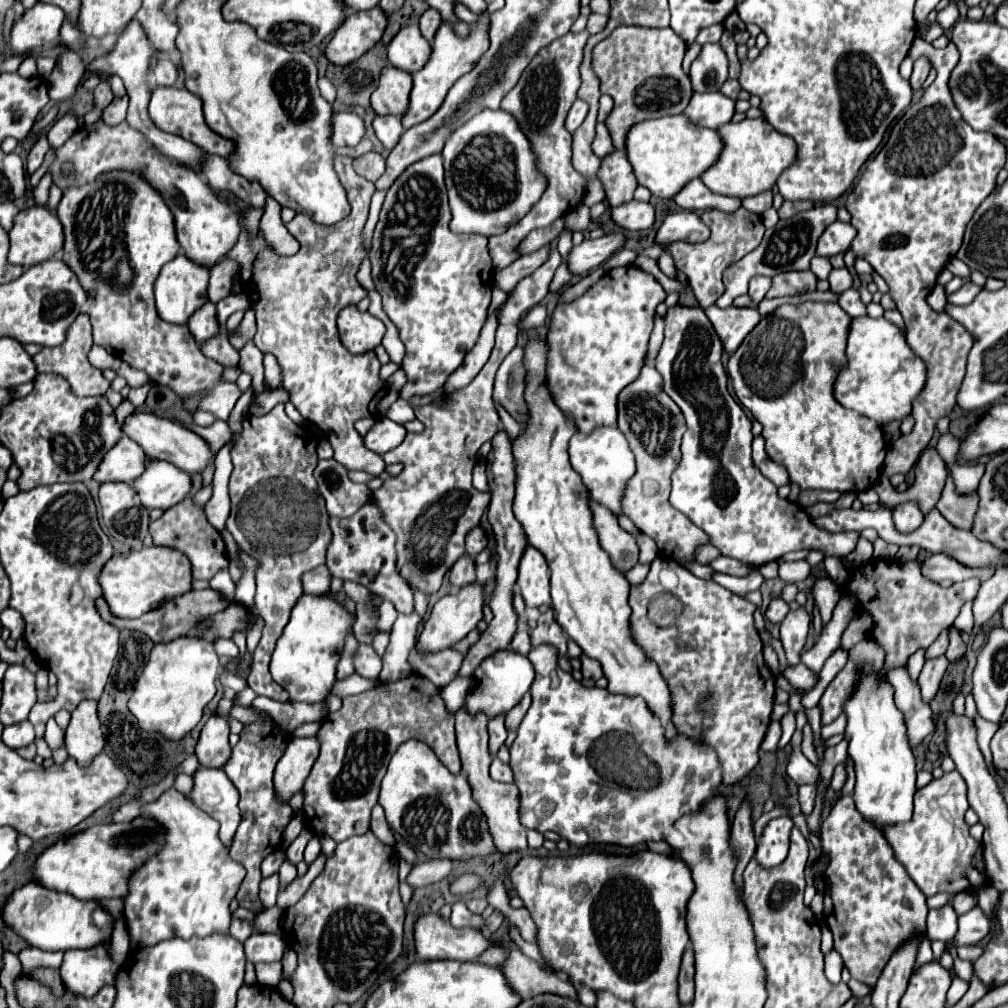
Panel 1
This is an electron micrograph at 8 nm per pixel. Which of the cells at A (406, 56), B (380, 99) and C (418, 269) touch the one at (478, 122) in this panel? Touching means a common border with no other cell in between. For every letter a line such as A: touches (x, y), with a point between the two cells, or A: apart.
A: apart
B: apart
C: touches (450, 208)

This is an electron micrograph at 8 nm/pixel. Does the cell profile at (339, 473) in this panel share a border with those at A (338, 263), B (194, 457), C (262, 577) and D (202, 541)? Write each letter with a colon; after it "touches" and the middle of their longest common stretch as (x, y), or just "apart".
A: touches (341, 463)
B: apart
C: touches (318, 490)
D: apart

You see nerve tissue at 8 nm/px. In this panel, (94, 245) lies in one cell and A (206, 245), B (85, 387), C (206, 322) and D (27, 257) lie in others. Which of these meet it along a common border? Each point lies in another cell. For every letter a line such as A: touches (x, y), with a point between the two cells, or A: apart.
A: touches (150, 185)
B: touches (91, 325)
C: touches (192, 334)
D: touches (63, 233)

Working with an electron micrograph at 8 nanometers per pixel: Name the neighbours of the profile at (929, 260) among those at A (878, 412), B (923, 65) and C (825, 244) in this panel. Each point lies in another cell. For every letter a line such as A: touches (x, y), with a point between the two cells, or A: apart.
A: touches (924, 363)
B: touches (927, 58)
C: touches (855, 234)

